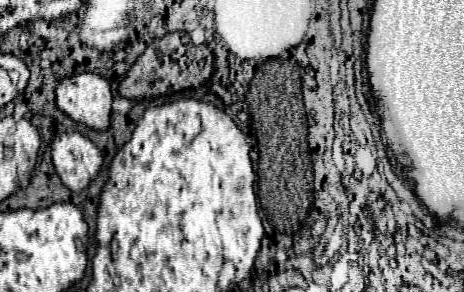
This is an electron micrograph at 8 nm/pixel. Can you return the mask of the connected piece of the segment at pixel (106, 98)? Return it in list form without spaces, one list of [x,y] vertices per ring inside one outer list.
[[[95,73],[65,77],[57,87],[57,107],[73,121],[105,131],[111,127],[113,93],[107,79]]]

